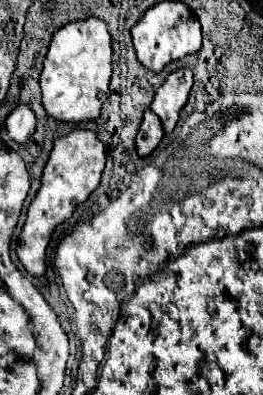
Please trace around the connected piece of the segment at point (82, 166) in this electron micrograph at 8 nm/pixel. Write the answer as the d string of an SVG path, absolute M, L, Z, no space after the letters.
M73 129L69 135L63 135L55 141L49 161L43 169L41 189L37 191L33 203L29 205L27 221L17 247L17 257L29 275L41 277L45 273L45 249L49 245L51 233L59 223L67 221L73 215L75 207L87 201L87 197L99 187L105 161L107 161L105 145L97 139L93 131Z

